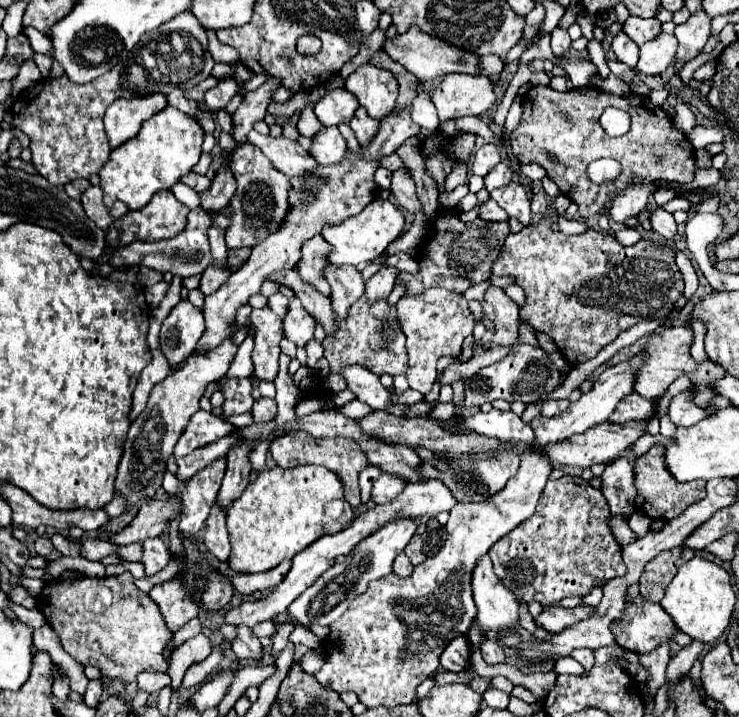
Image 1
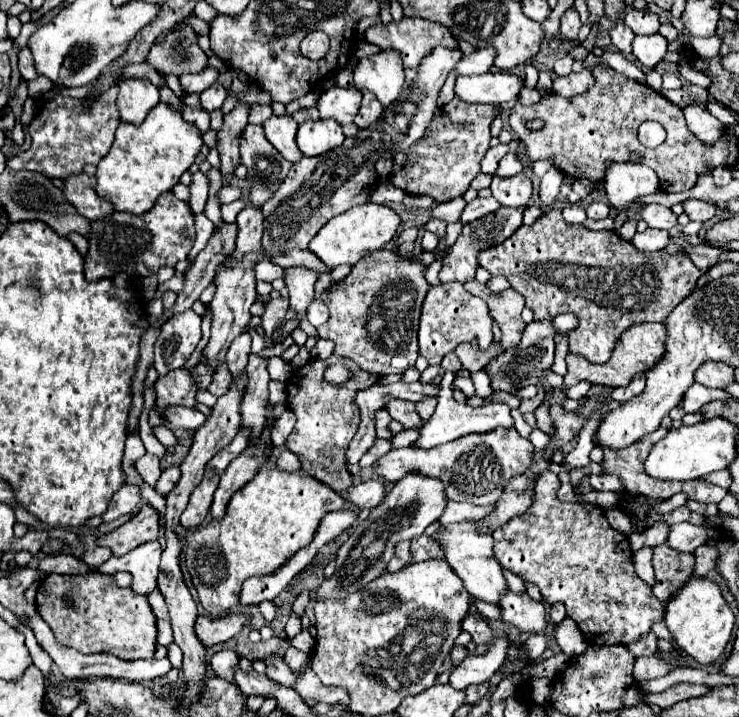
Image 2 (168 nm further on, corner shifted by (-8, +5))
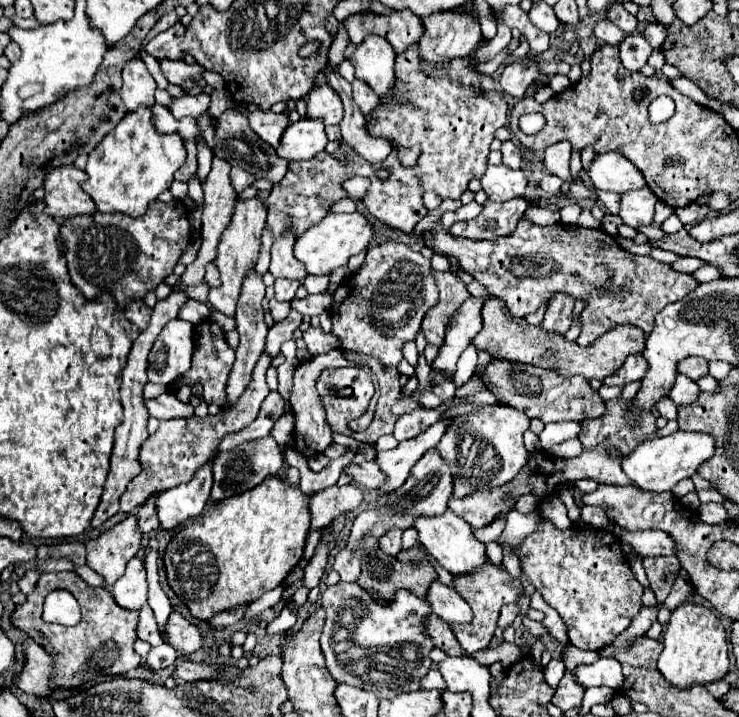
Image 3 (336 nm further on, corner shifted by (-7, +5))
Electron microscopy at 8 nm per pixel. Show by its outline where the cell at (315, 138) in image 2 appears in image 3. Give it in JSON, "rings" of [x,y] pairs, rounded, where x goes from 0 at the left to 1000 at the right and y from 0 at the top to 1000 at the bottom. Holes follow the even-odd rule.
{"rings":[[[406,166],[384,183],[382,199],[373,208],[373,213],[390,225],[422,222],[425,216],[436,213],[441,202],[444,191],[436,166]]]}

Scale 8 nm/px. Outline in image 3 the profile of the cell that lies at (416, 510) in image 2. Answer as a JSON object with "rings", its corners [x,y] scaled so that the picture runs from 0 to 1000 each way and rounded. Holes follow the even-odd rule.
{"rings":[[[582,626],[555,657],[549,674],[533,685],[533,690],[522,690],[522,696],[503,707],[490,713],[476,732],[471,757],[455,771],[452,777],[452,794],[460,799],[463,810],[482,810],[490,799],[490,785],[495,777],[503,774],[503,768],[512,766],[512,752],[522,746],[522,741],[539,735],[539,738],[555,738],[560,735],[563,724],[571,718],[598,718],[606,710],[606,696],[612,690],[612,662],[601,640],[590,626]]]}

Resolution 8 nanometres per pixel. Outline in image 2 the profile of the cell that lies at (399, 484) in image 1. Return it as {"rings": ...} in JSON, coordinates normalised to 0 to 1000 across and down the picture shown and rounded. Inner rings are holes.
{"rings":[[[505,668],[505,671],[491,671],[491,674],[478,676],[478,679],[470,685],[467,696],[470,696],[478,707],[494,713],[494,710],[505,710],[507,704],[513,704],[513,702],[518,699],[521,685],[524,685],[524,682],[521,682],[521,674],[516,674],[516,671],[510,671],[510,668]]]}

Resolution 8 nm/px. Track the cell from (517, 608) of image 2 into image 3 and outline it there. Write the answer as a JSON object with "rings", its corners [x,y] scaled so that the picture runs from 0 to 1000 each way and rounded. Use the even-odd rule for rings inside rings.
{"rings":[[[658,785],[658,791],[652,791],[644,799],[617,805],[614,819],[633,838],[633,844],[639,847],[641,866],[636,872],[612,872],[612,877],[614,877],[614,886],[622,894],[625,905],[633,908],[633,911],[644,911],[644,908],[655,905],[655,900],[663,900],[663,894],[668,888],[668,880],[671,880],[671,866],[674,866],[674,858],[677,858],[677,847],[704,838],[706,813],[698,810],[696,805],[690,805],[690,799],[682,791],[671,791],[666,785]]]}

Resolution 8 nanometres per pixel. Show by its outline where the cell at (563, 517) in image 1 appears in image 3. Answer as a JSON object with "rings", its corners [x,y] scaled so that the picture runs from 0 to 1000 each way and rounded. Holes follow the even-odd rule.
{"rings":[[[731,724],[723,743],[717,743],[701,763],[693,763],[693,771],[701,774],[706,796],[712,808],[725,819],[725,824],[736,833],[736,838],[758,855],[769,874],[771,897],[782,905],[817,905],[825,900],[863,858],[869,849],[869,816],[858,808],[853,785],[842,768],[842,755],[836,746],[806,738],[806,735],[769,735],[755,738],[744,724]]]}

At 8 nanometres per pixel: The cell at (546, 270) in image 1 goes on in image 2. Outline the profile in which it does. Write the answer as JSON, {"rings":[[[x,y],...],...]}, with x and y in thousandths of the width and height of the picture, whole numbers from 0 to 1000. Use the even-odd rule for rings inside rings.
{"rings":[[[756,291],[743,294],[719,317],[705,314],[681,339],[648,350],[648,372],[664,384],[686,386],[691,400],[710,414],[710,425],[724,437],[727,448],[754,442],[765,434],[778,437],[783,456],[770,464],[770,490],[792,495],[800,506],[819,506],[827,495],[827,484],[848,456],[876,448],[897,450],[922,417],[940,403],[943,389],[951,384],[951,378],[924,356],[903,356],[900,350],[873,356],[851,336],[843,336],[832,322],[797,322],[792,314],[770,314]]]}

